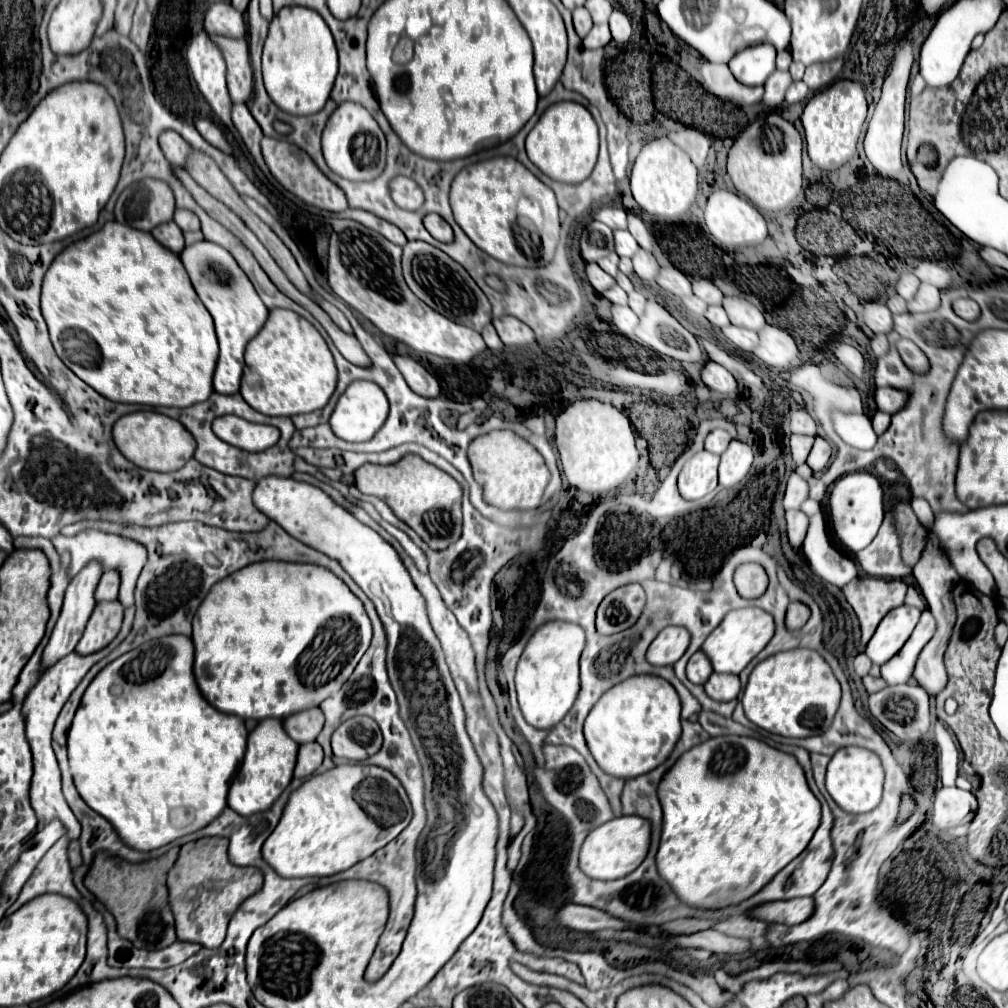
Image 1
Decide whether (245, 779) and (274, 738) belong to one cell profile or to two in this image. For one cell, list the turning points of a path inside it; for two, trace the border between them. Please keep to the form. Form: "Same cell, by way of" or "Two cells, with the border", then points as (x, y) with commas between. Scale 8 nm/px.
Same cell, by way of (247, 767), (251, 742)

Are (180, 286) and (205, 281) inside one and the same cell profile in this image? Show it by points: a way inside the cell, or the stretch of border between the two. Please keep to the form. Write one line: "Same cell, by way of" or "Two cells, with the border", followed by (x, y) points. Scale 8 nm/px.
Two cells, with the border (180, 255), (194, 290), (198, 293), (202, 304), (212, 315), (215, 333), (219, 342), (219, 358), (217, 360)

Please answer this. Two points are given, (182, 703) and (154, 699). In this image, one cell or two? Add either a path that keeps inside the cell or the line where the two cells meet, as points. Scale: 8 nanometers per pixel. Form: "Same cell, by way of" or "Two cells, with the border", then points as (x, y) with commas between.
Same cell, by way of (166, 712)

